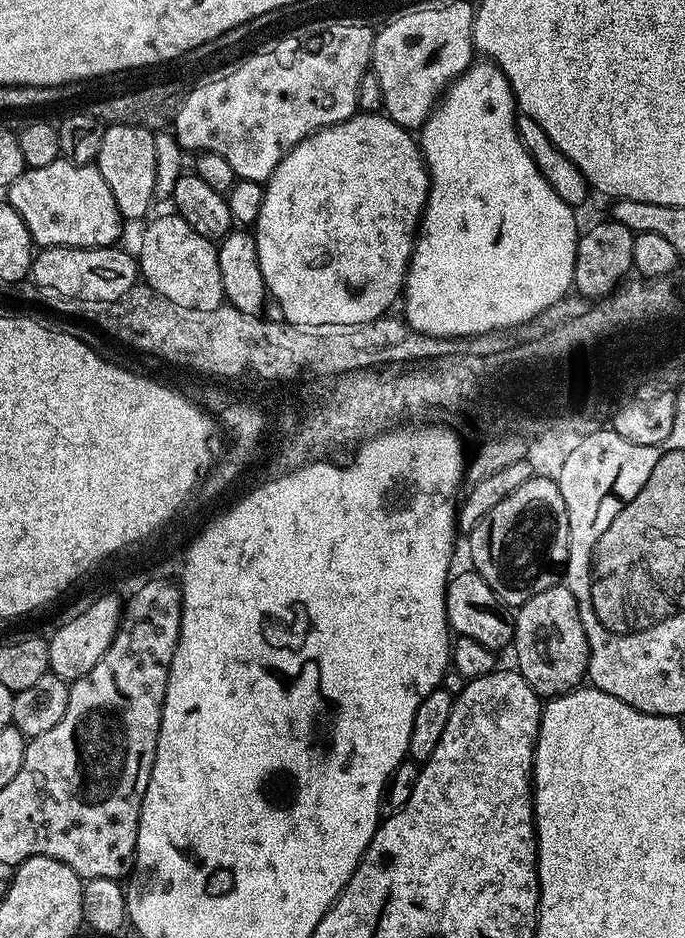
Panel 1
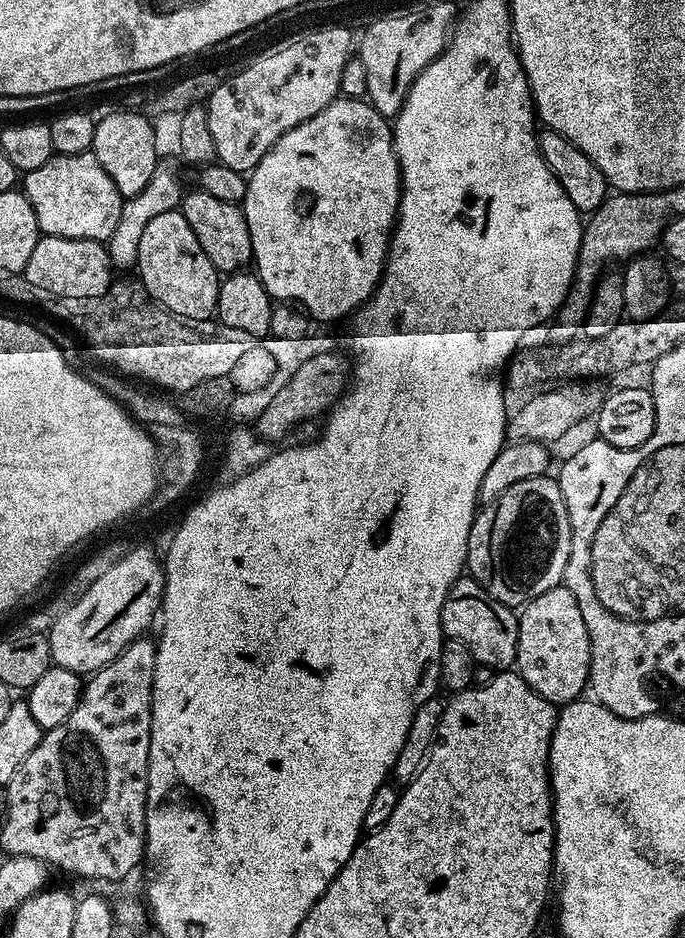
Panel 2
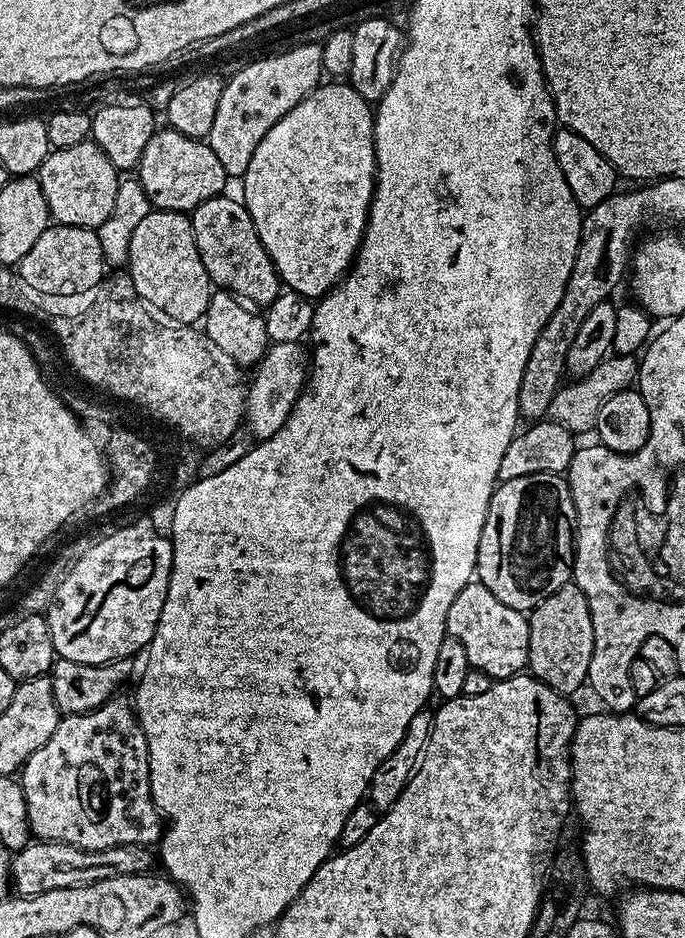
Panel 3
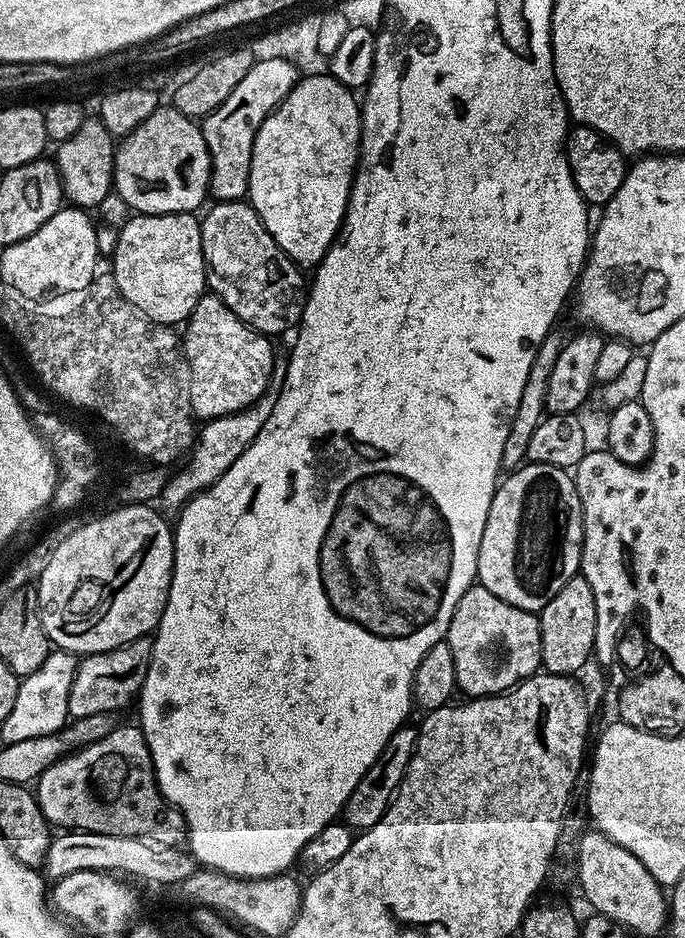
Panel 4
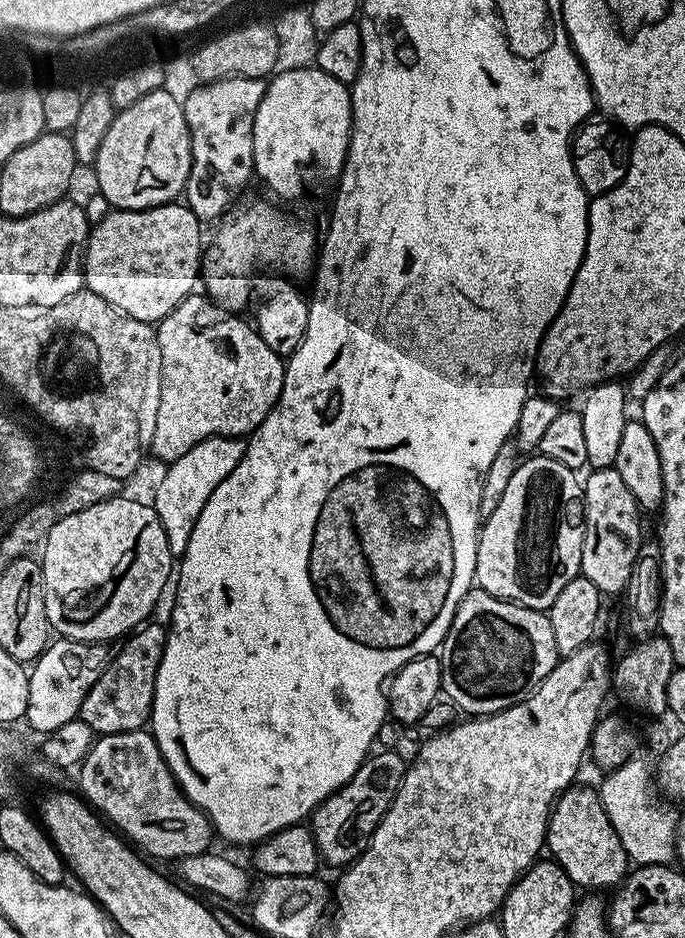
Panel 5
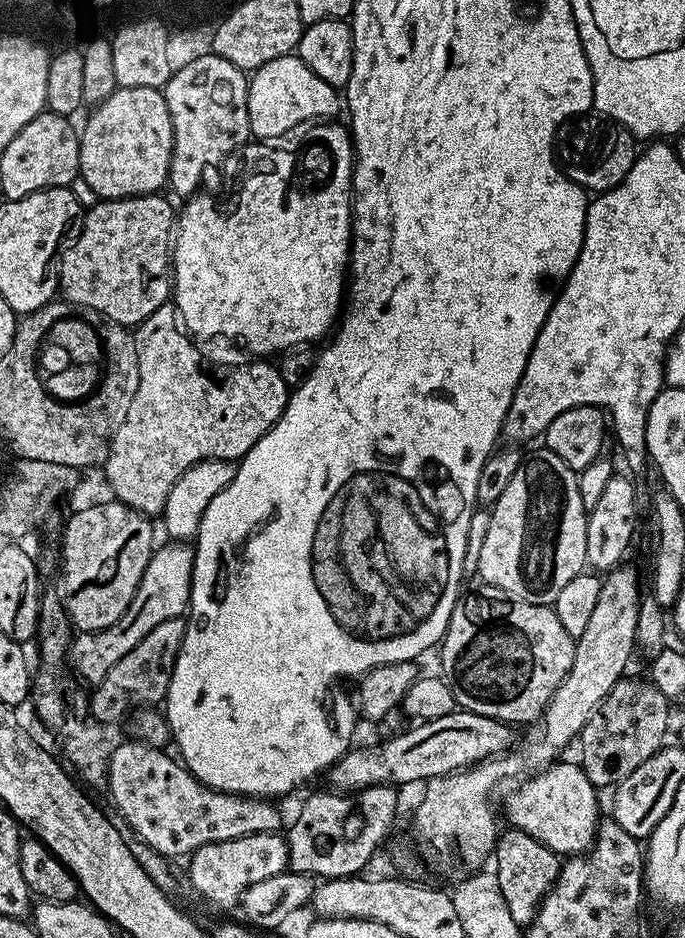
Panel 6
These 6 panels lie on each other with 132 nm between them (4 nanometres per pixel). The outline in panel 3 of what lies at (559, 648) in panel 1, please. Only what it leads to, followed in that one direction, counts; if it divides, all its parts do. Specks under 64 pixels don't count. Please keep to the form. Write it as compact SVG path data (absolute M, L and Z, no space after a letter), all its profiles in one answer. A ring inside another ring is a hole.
M569 582L554 590L550 598L546 598L536 608L531 609L528 616L530 642L528 643L527 671L546 686L561 694L573 694L585 687L590 670L590 658L594 654L594 626L590 618L590 606L586 602L586 594L582 594L575 582Z

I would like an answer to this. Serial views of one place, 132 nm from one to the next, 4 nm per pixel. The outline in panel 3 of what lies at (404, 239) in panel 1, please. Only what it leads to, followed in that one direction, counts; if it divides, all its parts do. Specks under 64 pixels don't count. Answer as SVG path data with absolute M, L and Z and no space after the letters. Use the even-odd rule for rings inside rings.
M324 82L316 88L298 106L290 110L290 114L282 114L270 130L266 130L266 138L258 142L258 150L254 150L254 158L250 158L250 166L246 166L242 177L244 183L244 196L242 203L248 207L250 218L254 222L254 230L258 230L258 238L270 254L270 258L280 275L281 285L289 292L297 292L307 298L319 298L336 287L344 273L352 267L352 261L356 259L356 252L360 249L360 243L364 237L364 227L368 221L368 207L372 201L372 192L376 188L376 151L374 150L374 108L369 101L358 94L351 84L347 82Z

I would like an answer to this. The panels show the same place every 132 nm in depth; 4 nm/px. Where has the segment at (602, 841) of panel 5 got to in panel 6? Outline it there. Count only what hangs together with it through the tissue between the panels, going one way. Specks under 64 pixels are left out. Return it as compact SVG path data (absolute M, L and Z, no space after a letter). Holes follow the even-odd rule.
M553 762L539 772L529 775L519 781L520 788L516 788L508 796L508 801L504 804L504 812L508 815L508 824L513 829L520 829L534 838L539 843L544 843L546 847L557 853L560 858L578 856L581 852L587 852L592 847L592 842L596 838L596 826L602 819L600 804L596 801L598 788L592 784L590 778L581 768L579 763L560 764Z

